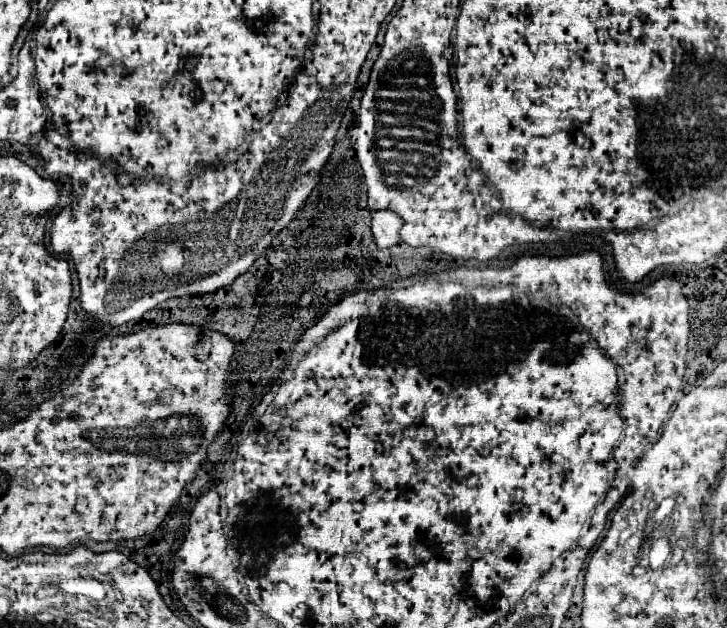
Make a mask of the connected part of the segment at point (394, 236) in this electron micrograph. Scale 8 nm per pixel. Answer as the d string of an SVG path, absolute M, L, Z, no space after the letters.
M390 210L372 212L372 234L378 248L396 246L400 242L400 236L398 236L400 228L402 228L402 220L394 212Z

